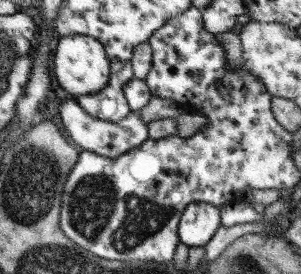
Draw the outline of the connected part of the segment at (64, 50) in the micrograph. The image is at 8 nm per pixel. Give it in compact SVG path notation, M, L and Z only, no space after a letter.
M83 35L57 36L53 41L51 77L73 98L93 94L105 88L109 80L109 69L109 60L107 60L104 48L94 38Z

